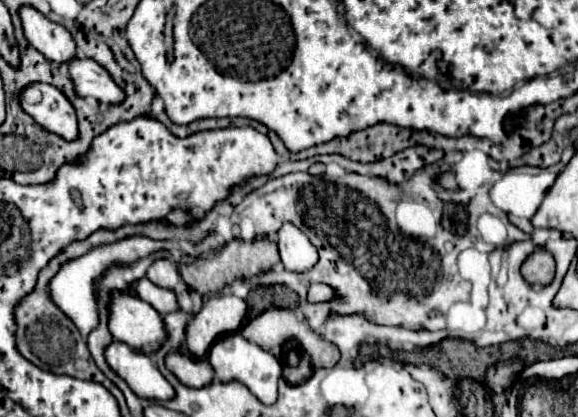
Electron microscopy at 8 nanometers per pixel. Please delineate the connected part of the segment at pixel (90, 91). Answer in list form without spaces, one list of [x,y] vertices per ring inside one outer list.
[[[74,59],[70,65],[70,77],[78,97],[94,97],[100,103],[122,103],[124,91],[116,85],[110,73],[92,59]]]

